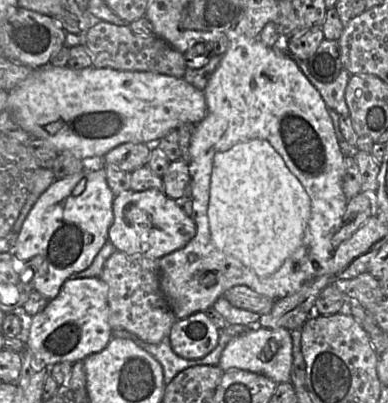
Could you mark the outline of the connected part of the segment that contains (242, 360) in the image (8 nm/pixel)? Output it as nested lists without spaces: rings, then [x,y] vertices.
[[[247,327],[250,328],[246,332],[228,342],[222,352],[218,366],[224,372],[230,369],[240,369],[262,374],[277,384],[290,382],[293,362],[291,332],[285,328]]]

